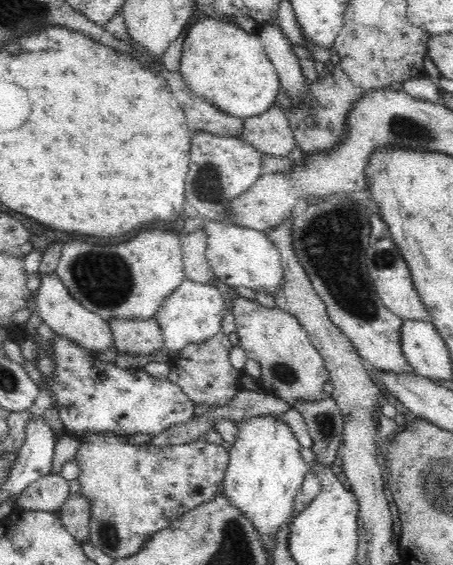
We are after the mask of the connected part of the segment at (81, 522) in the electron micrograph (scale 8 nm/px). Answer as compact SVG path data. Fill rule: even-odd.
M80 492L67 498L57 511L67 531L80 543L88 541L90 501Z

